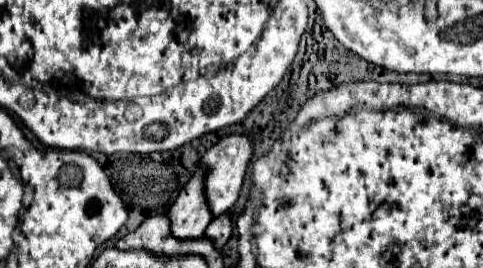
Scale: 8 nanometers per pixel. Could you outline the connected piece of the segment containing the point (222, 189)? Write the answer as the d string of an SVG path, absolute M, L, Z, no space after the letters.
M231 134L219 140L213 148L209 148L203 154L201 168L205 170L205 200L213 218L225 214L237 202L251 154L253 154L253 142L249 136L241 136L241 134Z

